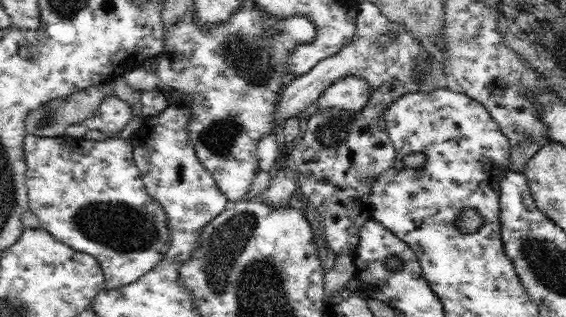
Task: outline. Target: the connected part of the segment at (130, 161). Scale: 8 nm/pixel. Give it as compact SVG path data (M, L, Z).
M28 134L23 146L28 203L40 226L62 243L93 256L102 268L109 290L127 286L147 274L163 260L171 246L166 212L146 191L134 161L133 147L131 138L113 136L95 142L84 136L73 138L65 134L57 137Z

